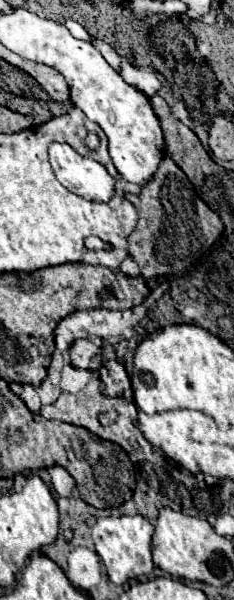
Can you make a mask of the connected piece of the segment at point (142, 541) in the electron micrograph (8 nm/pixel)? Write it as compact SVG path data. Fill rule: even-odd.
M118 516L118 518L98 518L92 526L92 540L96 546L98 556L102 558L108 578L114 584L124 584L130 578L146 576L152 572L152 554L150 554L150 542L152 542L152 524L144 516Z

